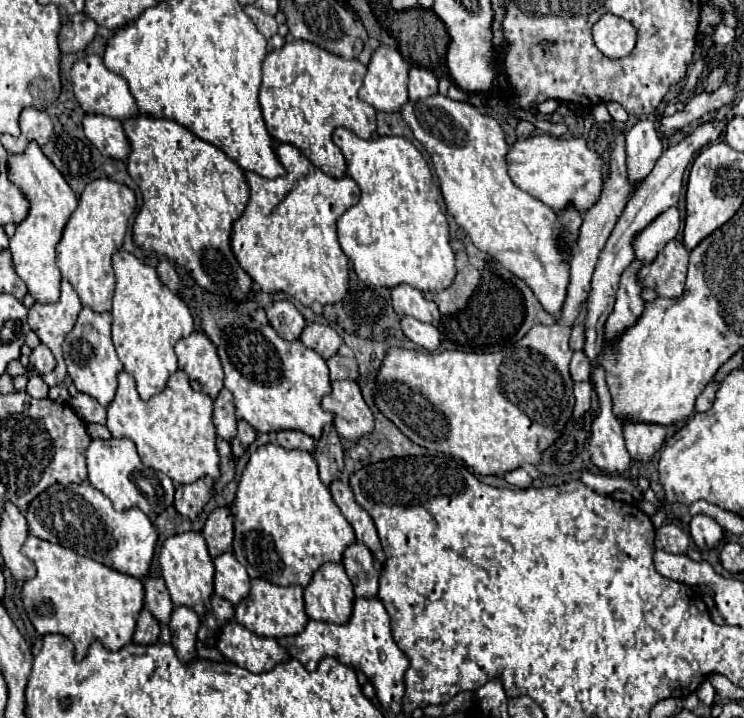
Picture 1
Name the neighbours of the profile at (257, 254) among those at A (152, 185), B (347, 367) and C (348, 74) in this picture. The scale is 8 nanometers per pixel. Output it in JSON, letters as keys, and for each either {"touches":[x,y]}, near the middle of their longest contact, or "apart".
{"A":{"touches":[231,230]},"B":"apart","C":{"touches":[310,159]}}

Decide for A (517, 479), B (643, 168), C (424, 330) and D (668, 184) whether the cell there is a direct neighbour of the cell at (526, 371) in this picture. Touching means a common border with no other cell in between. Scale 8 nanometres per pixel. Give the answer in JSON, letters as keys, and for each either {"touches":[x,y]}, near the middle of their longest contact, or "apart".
{"A":{"touches":[513,469]},"B":{"touches":[626,165]},"C":{"touches":[424,349]},"D":{"touches":[604,245]}}

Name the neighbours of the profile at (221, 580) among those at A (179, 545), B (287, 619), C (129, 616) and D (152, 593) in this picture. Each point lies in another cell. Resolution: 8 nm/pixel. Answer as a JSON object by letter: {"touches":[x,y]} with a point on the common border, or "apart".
{"A":{"touches":[213,575]},"B":{"touches":[247,593]},"C":"apart","D":"apart"}

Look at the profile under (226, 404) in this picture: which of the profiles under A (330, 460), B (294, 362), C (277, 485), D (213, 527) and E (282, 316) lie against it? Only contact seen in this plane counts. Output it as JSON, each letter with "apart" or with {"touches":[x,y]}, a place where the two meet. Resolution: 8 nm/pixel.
{"A":"apart","B":{"touches":[232,400]},"C":"apart","D":"apart","E":"apart"}

